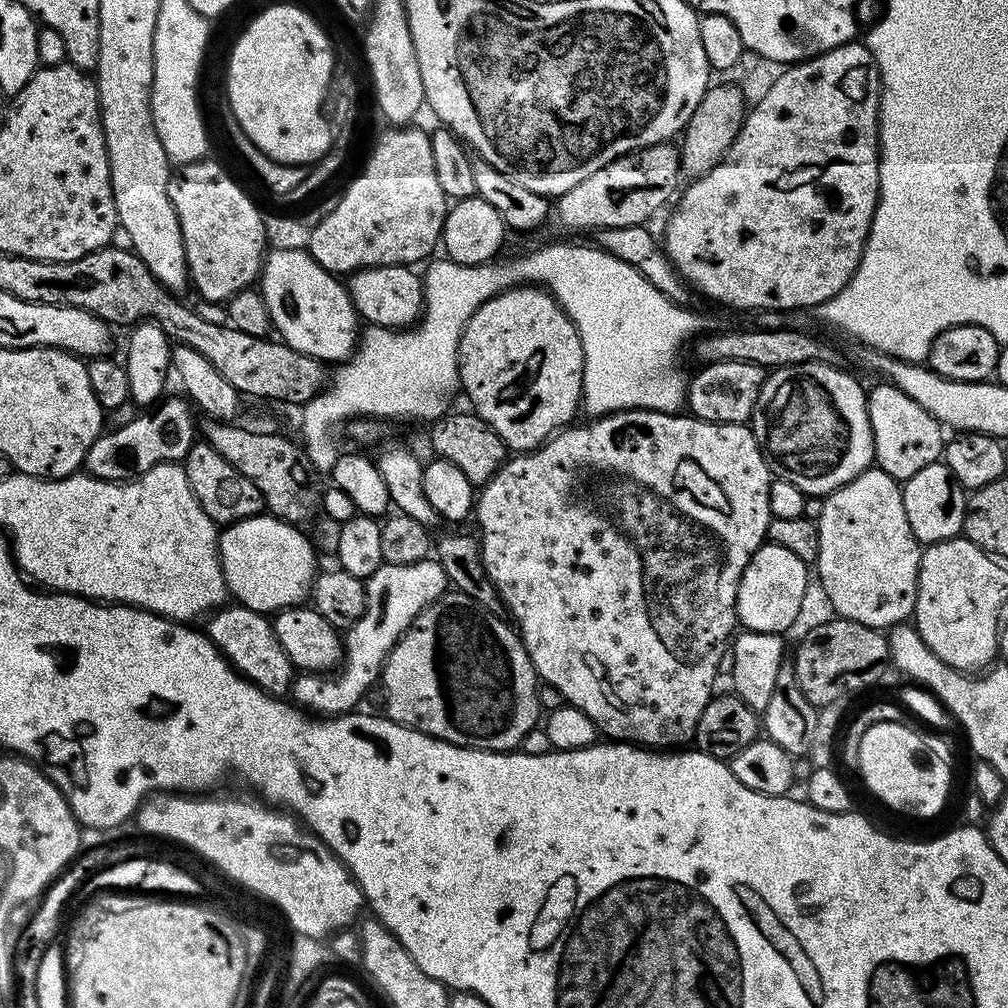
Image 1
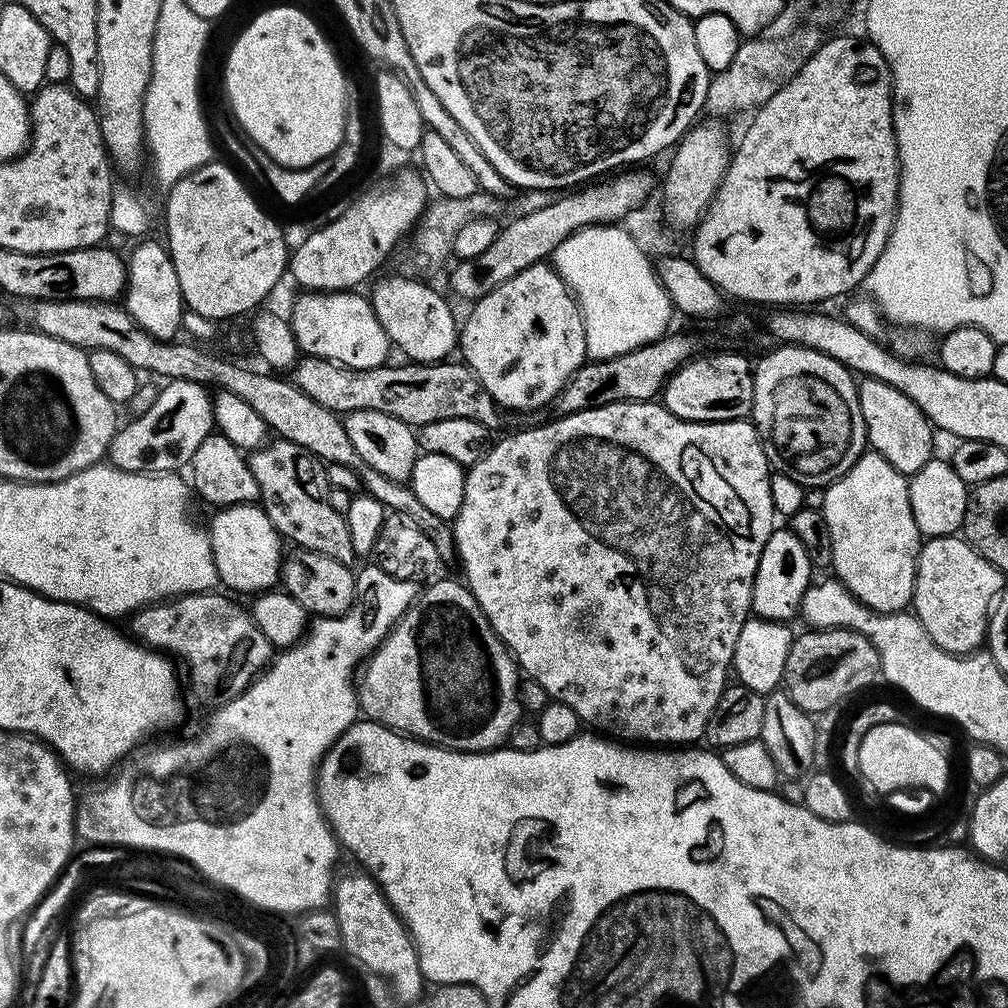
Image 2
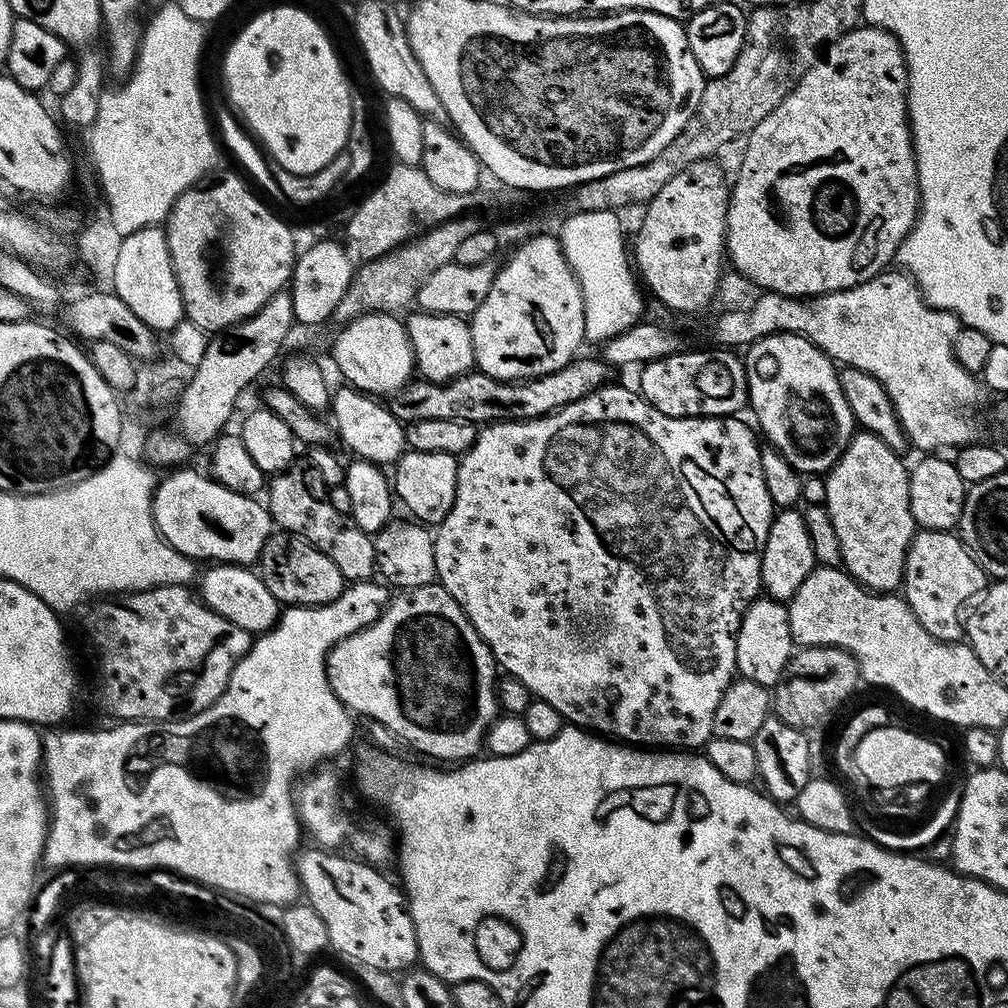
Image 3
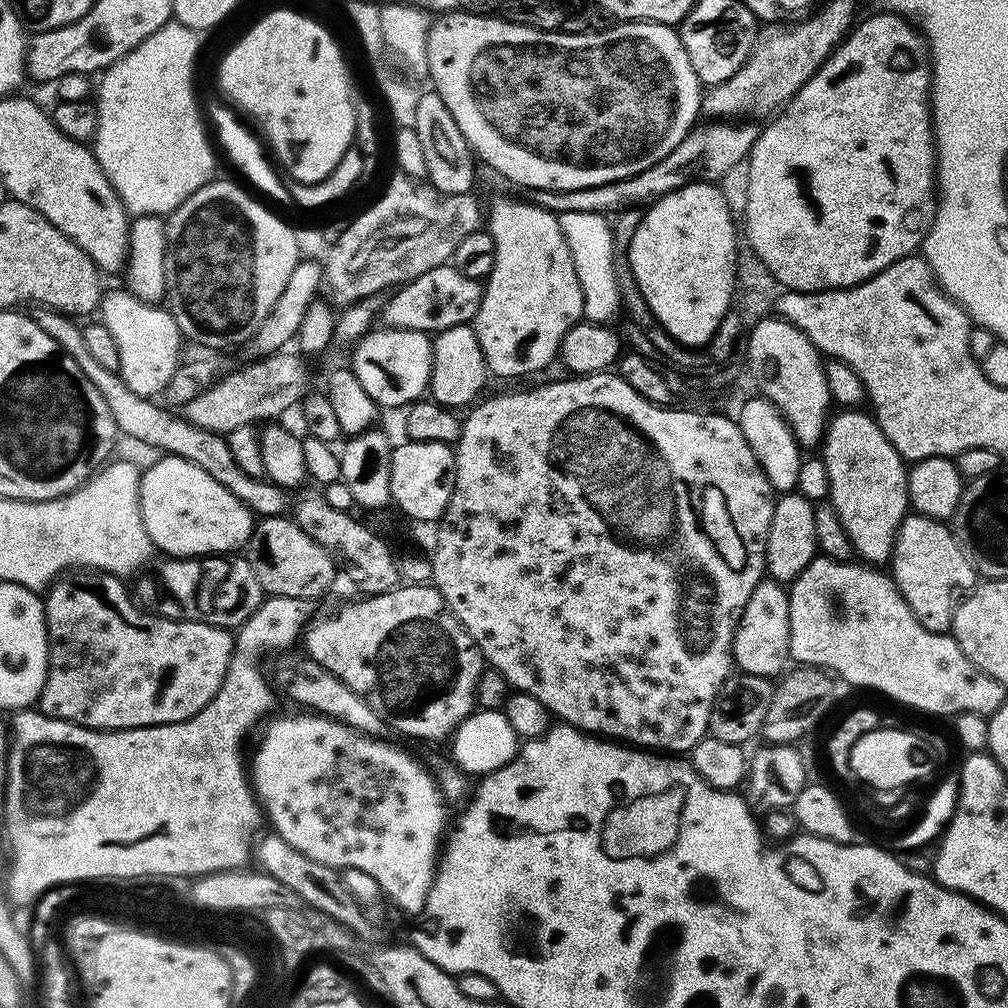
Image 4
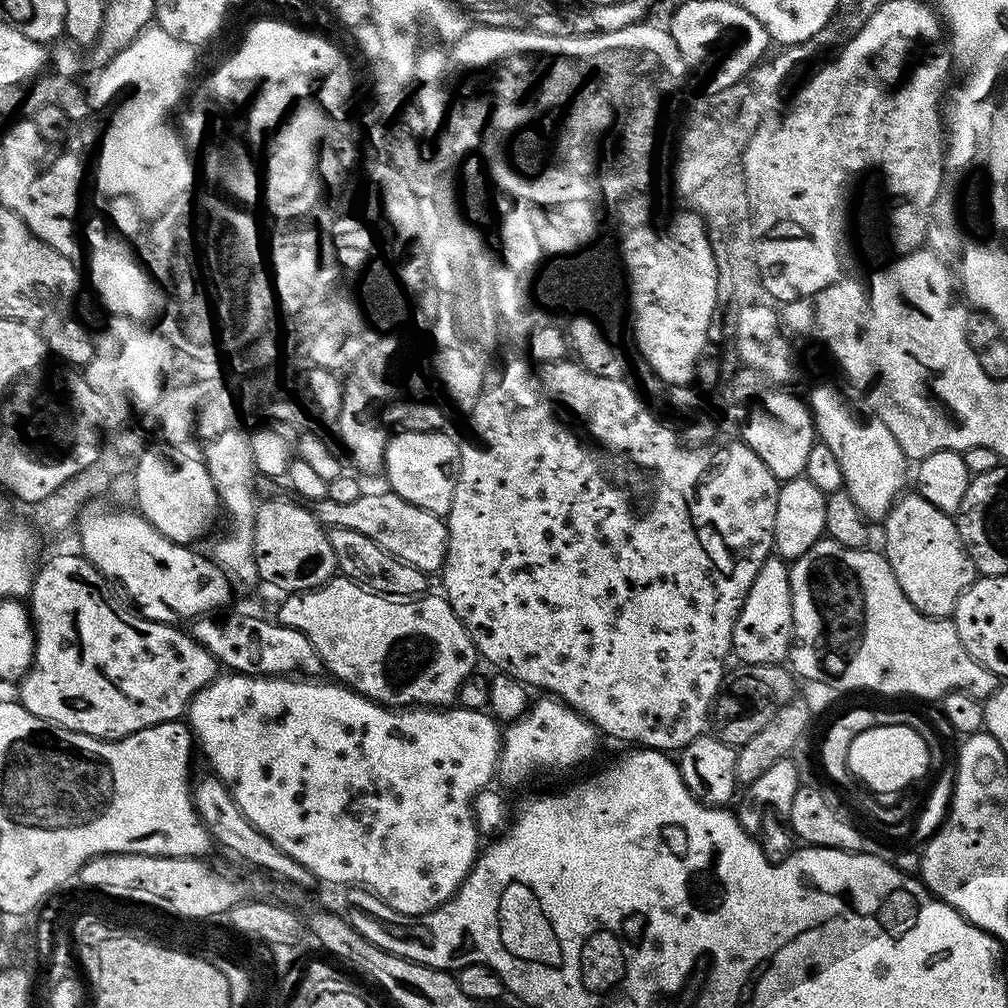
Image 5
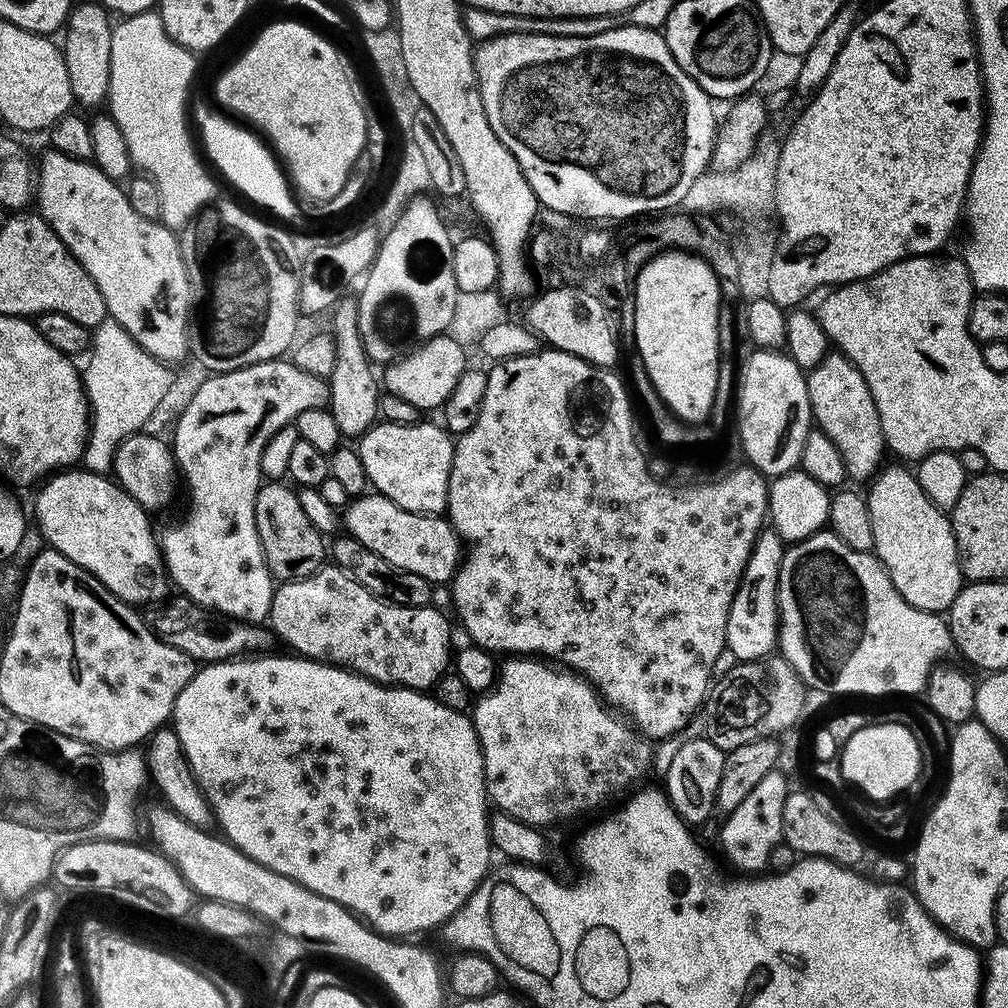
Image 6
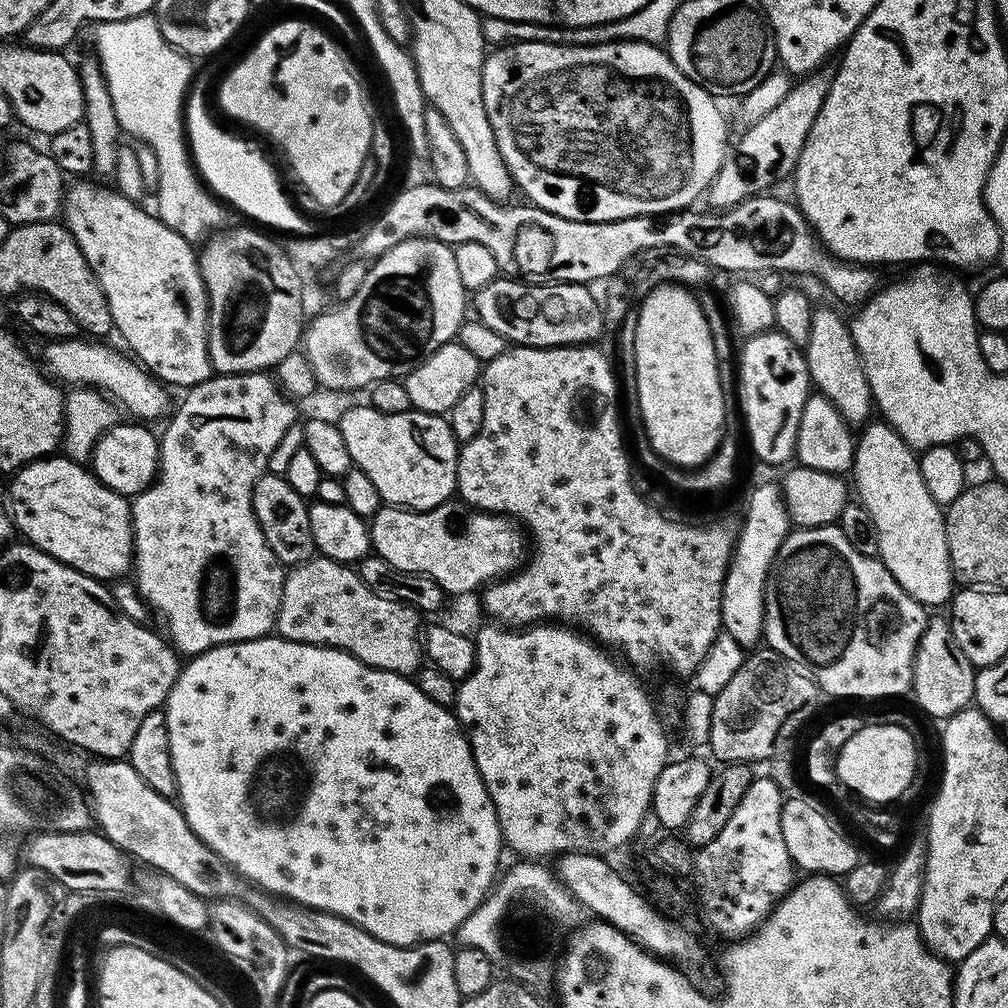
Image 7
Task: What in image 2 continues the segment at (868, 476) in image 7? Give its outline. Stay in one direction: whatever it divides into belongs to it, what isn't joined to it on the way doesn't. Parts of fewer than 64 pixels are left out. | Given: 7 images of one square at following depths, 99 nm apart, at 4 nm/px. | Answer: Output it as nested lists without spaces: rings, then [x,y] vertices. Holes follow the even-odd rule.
[[[959,535],[934,536],[925,539],[920,546],[911,607],[926,634],[930,634],[939,648],[956,656],[966,656],[985,643],[988,618],[994,601],[1005,591],[1004,580],[1005,573],[986,562],[967,540]]]

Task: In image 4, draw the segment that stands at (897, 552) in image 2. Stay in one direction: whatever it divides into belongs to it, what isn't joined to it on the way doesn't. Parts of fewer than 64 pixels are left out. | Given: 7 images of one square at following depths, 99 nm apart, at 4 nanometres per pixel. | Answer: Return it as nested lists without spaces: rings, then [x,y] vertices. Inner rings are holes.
[[[840,410],[828,421],[822,441],[822,459],[830,474],[830,503],[842,518],[842,526],[850,534],[852,551],[869,566],[884,566],[892,559],[892,548],[896,545],[896,535],[900,523],[909,515],[908,468],[904,457],[899,456],[886,434],[876,422],[875,415],[860,410]]]

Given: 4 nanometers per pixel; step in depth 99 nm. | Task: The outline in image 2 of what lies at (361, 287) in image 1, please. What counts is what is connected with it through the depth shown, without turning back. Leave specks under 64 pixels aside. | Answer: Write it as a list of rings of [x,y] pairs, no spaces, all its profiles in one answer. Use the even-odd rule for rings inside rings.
[[[388,274],[385,280],[376,284],[376,289],[370,292],[372,309],[382,326],[382,330],[388,335],[389,341],[396,344],[405,352],[409,361],[417,364],[439,364],[447,361],[451,352],[455,353],[458,348],[458,316],[452,313],[452,308],[431,288],[431,283],[423,279],[412,279],[400,275]]]

